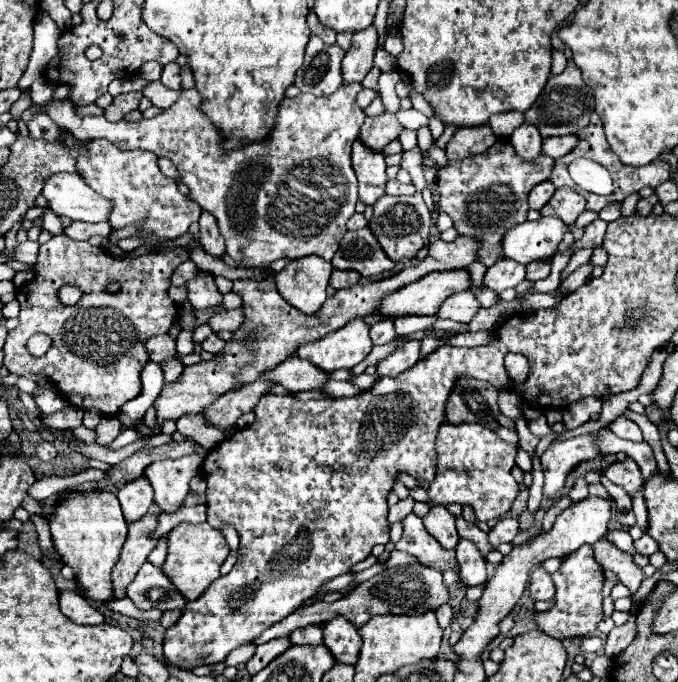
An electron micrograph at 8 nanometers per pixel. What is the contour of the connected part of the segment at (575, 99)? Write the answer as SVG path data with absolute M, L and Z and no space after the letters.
M568 60L566 70L558 76L550 76L540 98L526 110L526 122L536 124L542 138L564 136L564 134L574 134L576 130L582 130L584 126L588 126L592 112L594 112L592 90L588 90L588 86L584 84L582 72L574 64L574 60Z

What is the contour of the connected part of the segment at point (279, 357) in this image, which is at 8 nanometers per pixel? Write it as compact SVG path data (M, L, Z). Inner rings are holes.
M458 236L452 242L434 240L430 244L428 256L422 262L412 264L412 266L400 270L398 274L394 274L390 278L376 280L376 282L366 282L366 284L356 284L356 286L338 290L332 298L328 298L324 302L322 310L318 310L314 316L302 314L300 310L290 306L278 294L272 276L264 278L264 280L240 279L233 281L232 290L242 298L242 308L244 308L242 326L232 334L232 338L226 342L226 346L212 360L202 360L198 364L184 366L184 372L180 374L180 378L162 388L160 396L154 402L156 426L150 428L142 420L138 420L138 422L132 424L132 428L138 430L142 434L142 438L146 438L146 436L158 434L166 420L174 420L176 422L184 414L202 414L224 392L236 390L236 388L240 388L244 384L254 382L260 374L264 374L266 370L276 368L280 362L284 362L286 358L296 354L296 350L302 344L320 340L328 332L334 332L334 330L346 326L346 322L350 322L354 318L368 316L370 312L374 312L380 306L380 302L384 300L386 294L390 294L390 292L394 292L394 290L398 290L398 288L402 288L402 286L406 286L410 282L416 282L418 278L422 278L422 276L426 276L430 272L468 268L476 260L476 250L478 248L480 246L472 238L460 238Z

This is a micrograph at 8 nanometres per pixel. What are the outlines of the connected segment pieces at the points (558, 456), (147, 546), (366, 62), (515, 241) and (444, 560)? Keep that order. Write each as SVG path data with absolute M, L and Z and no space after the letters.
M590 434L552 442L542 454L542 468L546 476L544 496L558 496L564 488L566 476L574 470L574 466L582 460L590 460L596 456L596 442L592 442Z
M153 503L148 514L144 514L138 522L132 522L132 526L128 524L128 538L112 570L112 584L116 590L116 598L126 596L130 578L136 576L140 566L146 562L148 554L158 546L158 538L152 538L152 532L158 528L160 513L160 508Z
M374 25L353 35L350 50L346 52L346 56L342 60L344 82L362 82L364 80L364 76L372 68L376 40L378 40L378 32Z
M544 216L534 222L526 220L504 236L504 256L524 266L530 262L550 262L558 252L558 244L566 230L568 226L556 216Z
M408 514L402 520L404 534L398 540L396 548L404 550L412 556L416 556L422 564L428 564L430 568L436 568L440 572L456 570L456 554L454 550L442 550L436 538L428 534L422 520L416 514Z

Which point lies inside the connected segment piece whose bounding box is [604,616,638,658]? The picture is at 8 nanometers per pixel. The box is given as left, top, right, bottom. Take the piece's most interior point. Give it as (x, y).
(619, 638)

